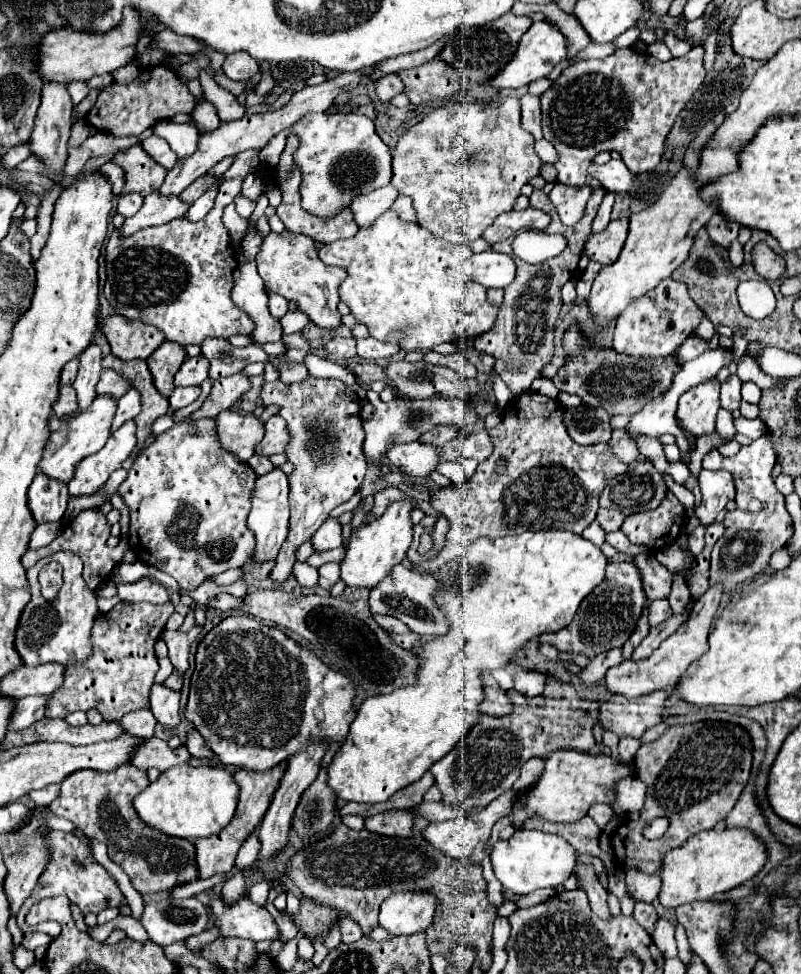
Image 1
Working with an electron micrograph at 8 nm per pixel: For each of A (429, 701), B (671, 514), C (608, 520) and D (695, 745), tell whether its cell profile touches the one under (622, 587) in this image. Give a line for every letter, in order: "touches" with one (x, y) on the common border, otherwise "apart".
A: touches (579, 605)
B: apart
C: apart
D: apart

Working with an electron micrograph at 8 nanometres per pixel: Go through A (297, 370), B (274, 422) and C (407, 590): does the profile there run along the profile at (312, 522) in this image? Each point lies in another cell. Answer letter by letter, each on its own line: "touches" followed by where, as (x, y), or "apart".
A: touches (292, 381)
B: touches (287, 429)
C: apart

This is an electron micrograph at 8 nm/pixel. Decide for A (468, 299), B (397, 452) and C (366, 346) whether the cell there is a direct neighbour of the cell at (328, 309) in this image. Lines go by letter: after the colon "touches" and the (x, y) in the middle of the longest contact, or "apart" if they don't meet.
A: touches (334, 265)
B: apart
C: apart

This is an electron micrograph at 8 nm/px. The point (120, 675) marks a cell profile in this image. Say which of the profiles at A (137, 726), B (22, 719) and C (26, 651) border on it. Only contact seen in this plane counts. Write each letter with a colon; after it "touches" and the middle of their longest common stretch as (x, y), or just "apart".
A: touches (132, 711)
B: touches (44, 705)
C: touches (91, 644)

